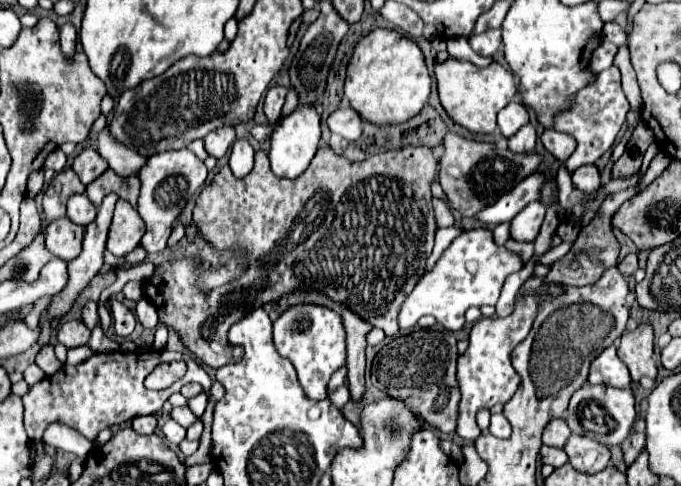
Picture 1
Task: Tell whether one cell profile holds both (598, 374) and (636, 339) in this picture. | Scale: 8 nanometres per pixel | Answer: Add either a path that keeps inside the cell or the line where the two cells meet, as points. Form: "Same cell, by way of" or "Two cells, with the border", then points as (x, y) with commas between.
Two cells, with the border (618, 348), (618, 357), (625, 363), (625, 366), (627, 366), (627, 368), (629, 369), (633, 382)

